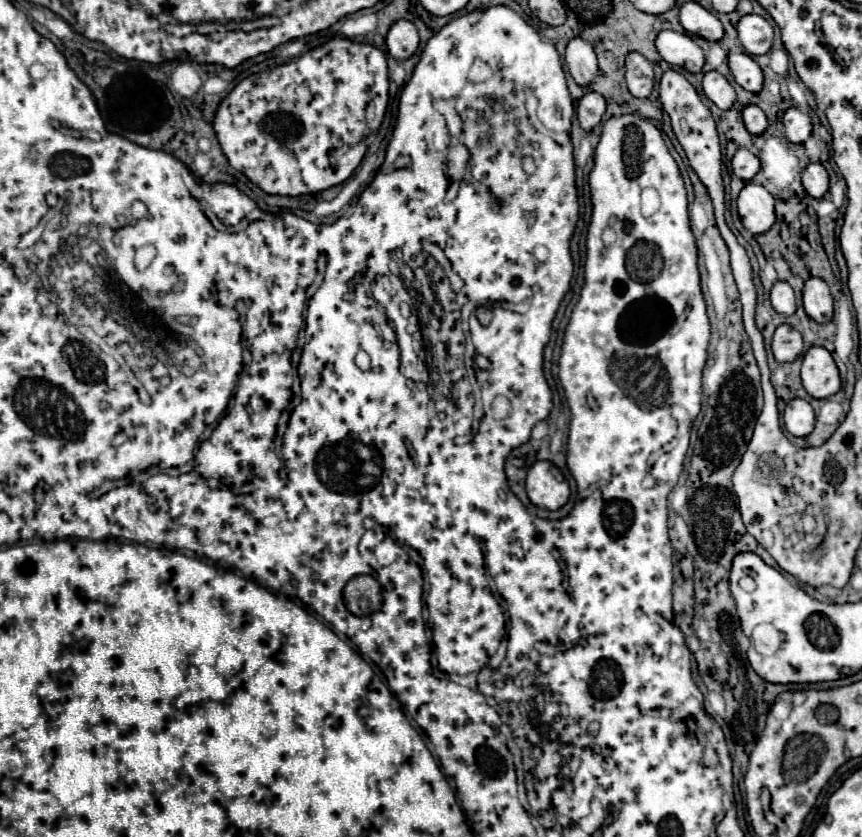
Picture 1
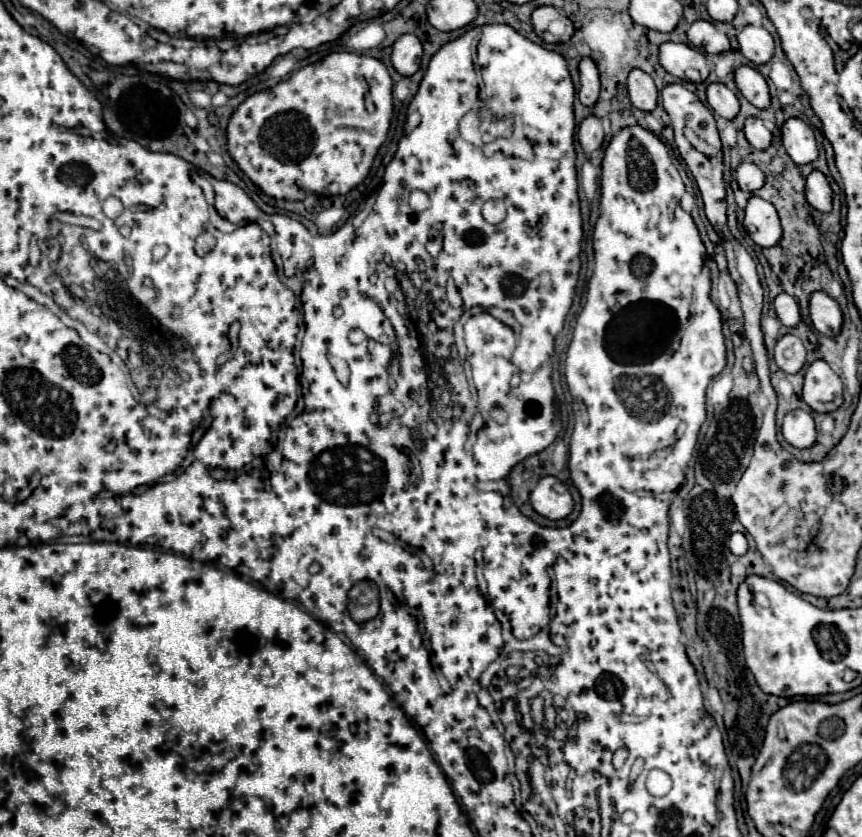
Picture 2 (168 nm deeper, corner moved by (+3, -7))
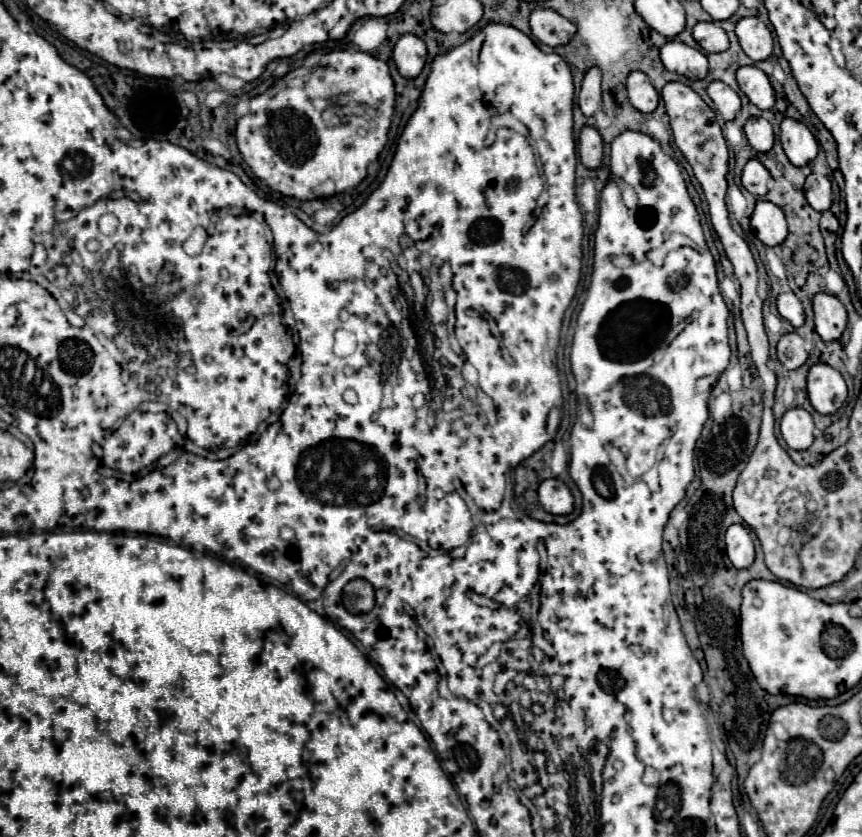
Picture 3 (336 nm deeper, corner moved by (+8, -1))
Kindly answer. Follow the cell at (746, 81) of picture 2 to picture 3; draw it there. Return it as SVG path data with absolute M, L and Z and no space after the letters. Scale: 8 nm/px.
M743 66L737 70L739 88L759 110L771 110L775 104L775 90L763 70L757 66Z

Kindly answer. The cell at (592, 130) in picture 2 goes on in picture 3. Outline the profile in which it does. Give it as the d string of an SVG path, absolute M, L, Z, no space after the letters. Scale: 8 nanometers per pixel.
M585 126L579 134L579 158L581 164L591 170L599 168L603 162L603 138L591 126Z

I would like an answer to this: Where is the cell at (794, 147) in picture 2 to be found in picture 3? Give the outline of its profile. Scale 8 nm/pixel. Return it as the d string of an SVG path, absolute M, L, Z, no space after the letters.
M793 118L781 122L781 144L793 166L807 166L819 152L819 144L811 130Z

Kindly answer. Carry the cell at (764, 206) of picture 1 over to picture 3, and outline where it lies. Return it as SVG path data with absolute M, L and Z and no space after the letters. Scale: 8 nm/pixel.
M767 200L757 202L751 216L751 226L765 246L779 246L789 234L783 210Z

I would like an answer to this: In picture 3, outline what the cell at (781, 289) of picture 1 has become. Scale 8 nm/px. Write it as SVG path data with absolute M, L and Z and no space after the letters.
M791 290L779 294L779 298L777 298L777 308L779 308L779 314L781 314L785 320L789 320L795 328L803 326L803 322L805 322L805 312L803 312L803 306L801 306L799 298L797 298Z

